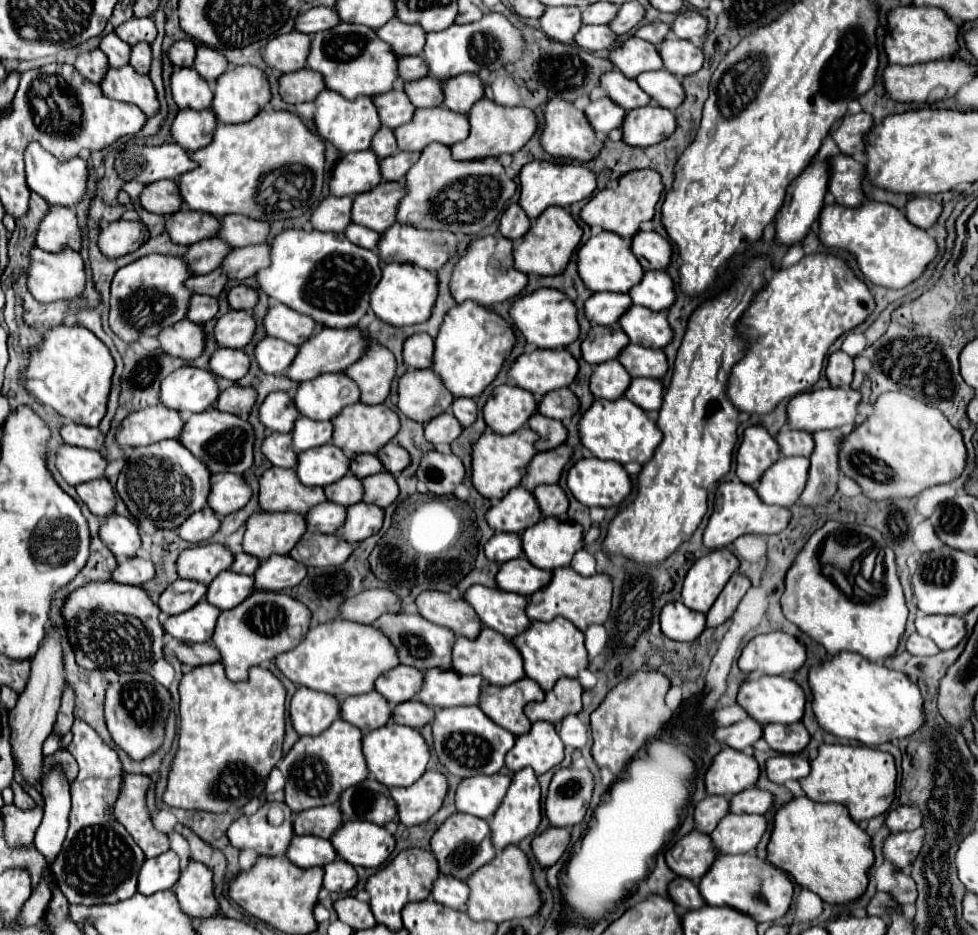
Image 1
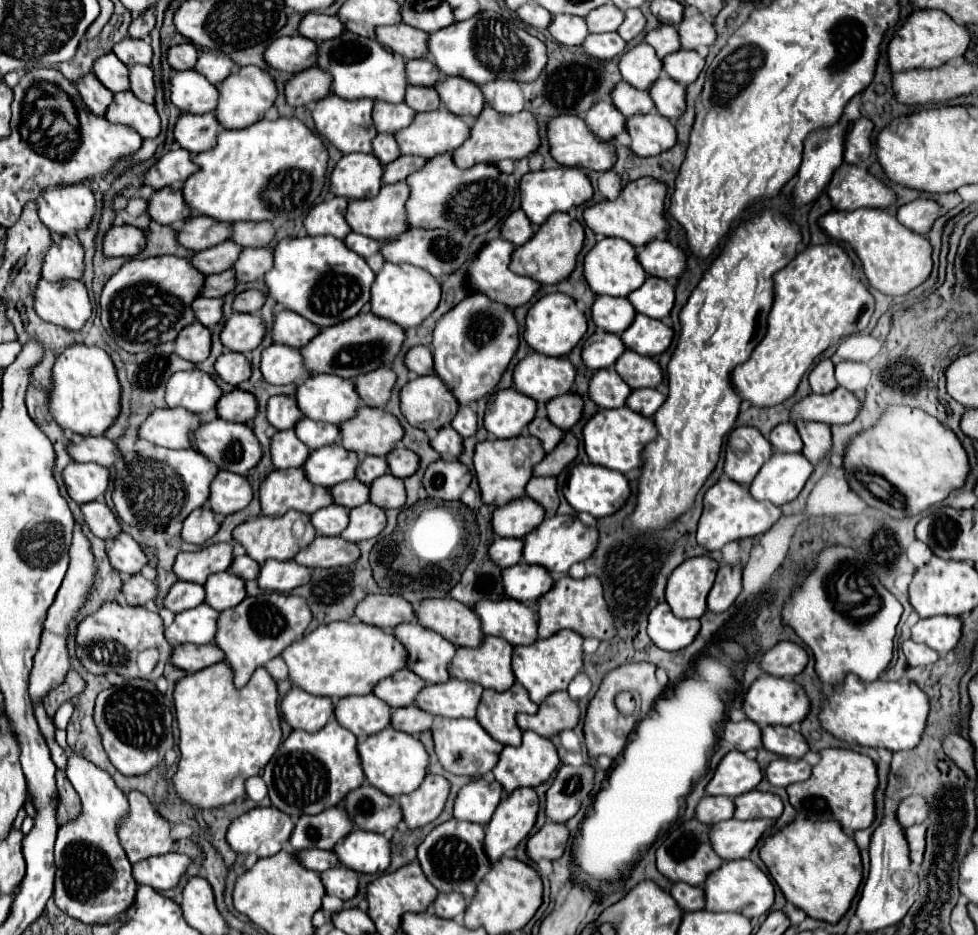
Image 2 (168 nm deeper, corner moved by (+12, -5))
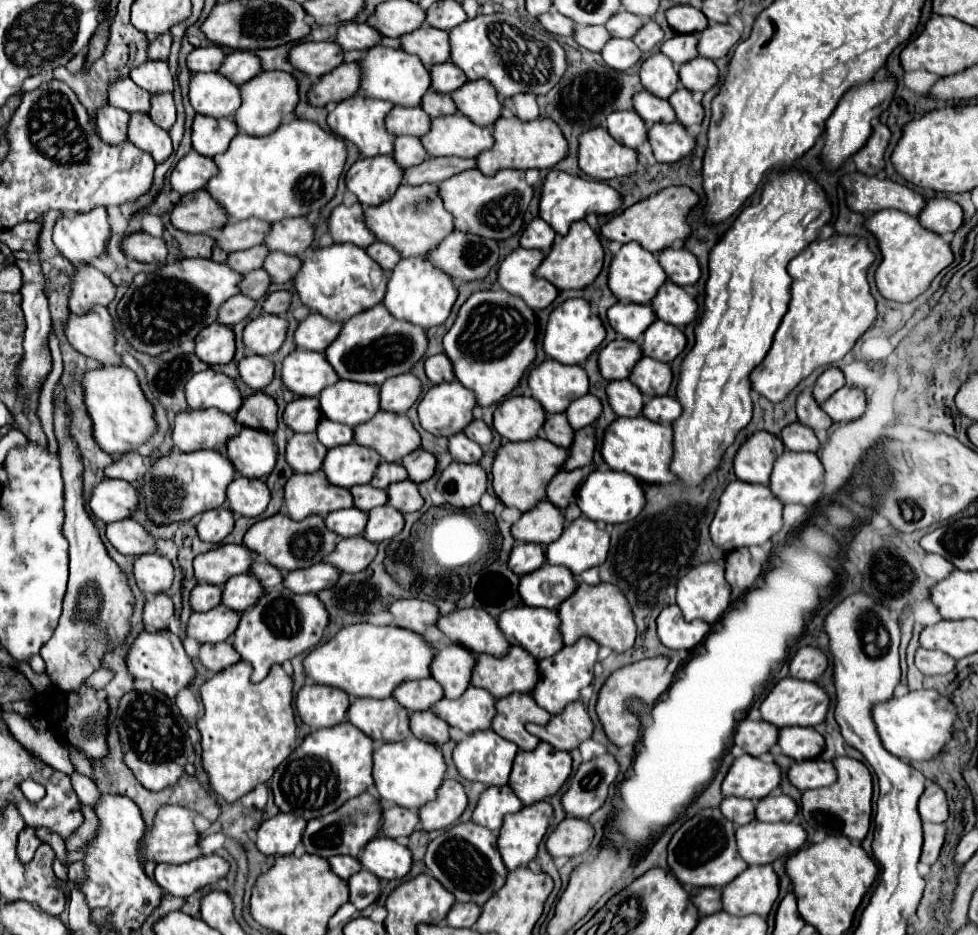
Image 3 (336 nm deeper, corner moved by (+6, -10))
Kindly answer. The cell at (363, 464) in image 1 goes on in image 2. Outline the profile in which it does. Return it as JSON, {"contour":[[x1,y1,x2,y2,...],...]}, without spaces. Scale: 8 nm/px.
{"contour":[[366,457,366,459,360,463,360,467,358,467,358,471,356,471,356,477,358,477,362,483,370,485,374,479,378,479,378,477,382,477,382,475,386,475,386,473,388,473,386,457]]}

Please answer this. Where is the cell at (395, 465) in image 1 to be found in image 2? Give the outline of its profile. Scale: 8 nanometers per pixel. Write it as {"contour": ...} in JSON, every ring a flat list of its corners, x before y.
{"contour":[[398,445,396,449,392,449,386,455,386,461,388,461,390,473,394,477,400,477,400,479,412,477,418,471,418,467,420,467,420,457,414,451,410,451,410,449,402,447,402,445]]}

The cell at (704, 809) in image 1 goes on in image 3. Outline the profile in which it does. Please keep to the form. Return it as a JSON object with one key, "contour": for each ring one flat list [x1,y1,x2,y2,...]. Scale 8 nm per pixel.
{"contour":[[724,798,720,804,720,810,736,826,742,826,742,824,748,824,754,820,754,806,756,804,746,798]]}

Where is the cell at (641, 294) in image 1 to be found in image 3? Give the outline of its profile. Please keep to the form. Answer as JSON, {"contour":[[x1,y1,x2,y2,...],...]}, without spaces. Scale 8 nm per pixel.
{"contour":[[666,282,658,290,658,294,652,298,652,310,656,318,662,322,674,324,674,326,686,326,696,318,698,304,696,300,684,292,684,288]]}

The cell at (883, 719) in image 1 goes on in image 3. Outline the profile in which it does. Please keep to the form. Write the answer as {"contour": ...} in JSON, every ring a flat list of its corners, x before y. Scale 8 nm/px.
{"contour":[[916,690,908,692,902,698,892,696,886,702,874,704,872,720,876,724,882,746,900,760,914,762,930,760,944,748,944,744,952,738,954,722,958,720,958,716,954,704,946,696,938,694,936,690]]}

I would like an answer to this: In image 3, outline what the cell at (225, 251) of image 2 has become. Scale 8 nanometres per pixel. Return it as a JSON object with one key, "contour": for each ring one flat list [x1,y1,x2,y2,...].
{"contour":[[254,246,254,248,248,248,248,250,240,250,240,252,232,252,228,254,226,258,226,266,230,266,234,272,238,274,248,274,256,268,262,268,262,262,264,262,264,256,268,254,266,248,260,246]]}

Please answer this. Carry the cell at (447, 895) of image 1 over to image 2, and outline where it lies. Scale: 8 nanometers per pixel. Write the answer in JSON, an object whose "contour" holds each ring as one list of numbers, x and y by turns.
{"contour":[[438,893,438,897,436,897,436,901,434,901,432,907,434,907,434,913,438,917,442,917,442,919,454,919,460,913,466,911,468,903,458,893]]}

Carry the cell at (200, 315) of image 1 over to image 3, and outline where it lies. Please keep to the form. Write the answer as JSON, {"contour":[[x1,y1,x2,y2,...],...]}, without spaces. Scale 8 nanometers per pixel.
{"contour":[[236,294,236,296,232,296,230,300,226,300,218,308,218,322,220,324,226,324,226,326,234,326,236,322,244,320,250,314,250,310,254,308,254,304,256,302,252,298]]}

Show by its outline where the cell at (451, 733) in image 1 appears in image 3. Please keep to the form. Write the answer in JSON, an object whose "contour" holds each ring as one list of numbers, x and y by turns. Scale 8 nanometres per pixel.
{"contour":[[478,730,456,744,452,758,460,776,464,776,466,780,476,780,486,786,504,786,508,782,508,774,512,770,512,760,516,752,516,744,500,738,494,730]]}

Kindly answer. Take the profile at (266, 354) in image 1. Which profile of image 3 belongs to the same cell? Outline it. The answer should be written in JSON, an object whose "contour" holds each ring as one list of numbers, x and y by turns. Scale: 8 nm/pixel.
{"contour":[[294,350,282,360,282,384,298,396,318,396,322,388,338,380,322,352]]}

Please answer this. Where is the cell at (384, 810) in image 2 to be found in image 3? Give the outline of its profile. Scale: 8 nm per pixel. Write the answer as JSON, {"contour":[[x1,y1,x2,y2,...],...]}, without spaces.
{"contour":[[388,806,382,810,382,828,380,832,388,838,410,836,418,826,418,810,402,808,402,806]]}

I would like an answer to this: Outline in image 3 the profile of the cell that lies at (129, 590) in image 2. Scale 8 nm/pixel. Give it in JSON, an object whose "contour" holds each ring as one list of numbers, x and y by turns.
{"contour":[[160,592,160,594,150,594,146,596,144,602,144,626,146,630,160,630,160,628,168,628,168,618,174,614,174,606,172,600]]}

